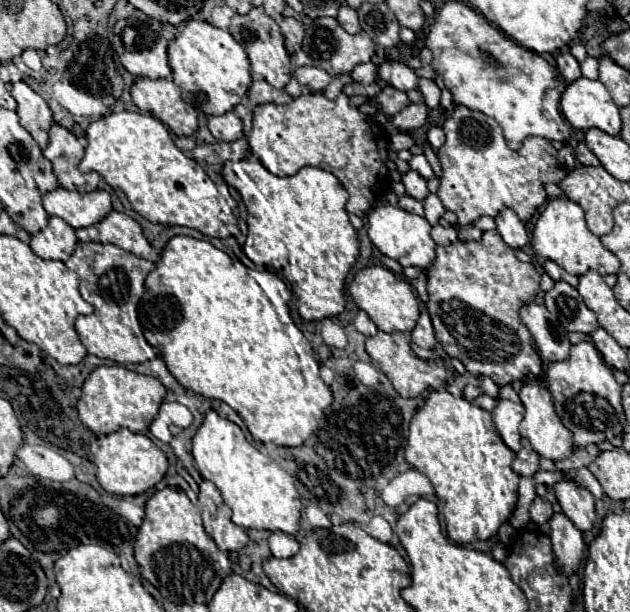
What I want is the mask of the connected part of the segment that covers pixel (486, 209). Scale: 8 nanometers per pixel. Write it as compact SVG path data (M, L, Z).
M456 105L442 127L446 143L438 149L444 169L438 197L446 209L458 215L458 223L462 225L472 223L482 215L496 217L504 207L514 209L522 221L528 221L548 197L544 185L560 183L566 177L566 171L556 157L558 151L548 139L528 137L518 151L512 151L506 145L498 123L480 111Z

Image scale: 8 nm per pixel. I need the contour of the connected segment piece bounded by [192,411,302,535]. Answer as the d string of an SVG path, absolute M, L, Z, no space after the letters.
M208 411L192 439L192 455L200 475L220 489L224 503L232 509L232 521L236 525L244 529L266 529L296 535L302 503L292 477L268 455L248 443L236 423L216 411Z

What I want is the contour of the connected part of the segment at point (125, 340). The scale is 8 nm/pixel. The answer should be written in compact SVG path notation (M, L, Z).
M78 243L72 257L66 261L66 267L80 277L84 301L94 305L92 315L76 319L76 331L86 351L122 365L148 361L150 357L144 351L146 343L138 323L138 301L144 295L144 279L154 269L154 263L110 243Z

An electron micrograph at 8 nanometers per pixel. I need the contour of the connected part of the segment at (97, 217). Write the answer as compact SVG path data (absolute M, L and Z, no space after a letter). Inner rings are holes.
M58 187L44 195L44 209L48 215L62 217L70 227L82 229L102 221L112 211L112 203L106 191L78 193Z

